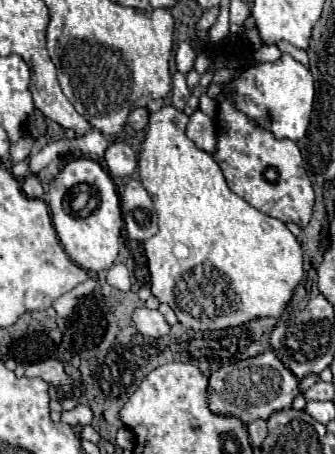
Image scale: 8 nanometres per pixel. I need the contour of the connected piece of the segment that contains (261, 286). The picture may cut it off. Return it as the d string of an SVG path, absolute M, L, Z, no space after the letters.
M163 106L149 114L149 124L141 142L139 176L159 216L159 232L145 242L151 292L159 302L167 302L175 310L179 322L191 330L219 330L245 324L253 318L277 318L291 300L293 288L303 278L301 246L281 220L259 212L229 190L215 158L199 150L193 140L187 138L187 122L189 116L185 112Z

